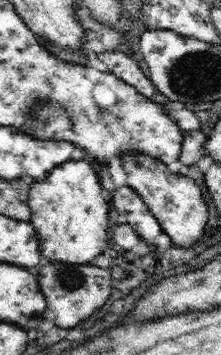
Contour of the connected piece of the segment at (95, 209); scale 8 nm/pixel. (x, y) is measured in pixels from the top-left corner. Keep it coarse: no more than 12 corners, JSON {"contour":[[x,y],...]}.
{"contour":[[90,158],[30,181],[40,251],[92,264],[109,204]]}

